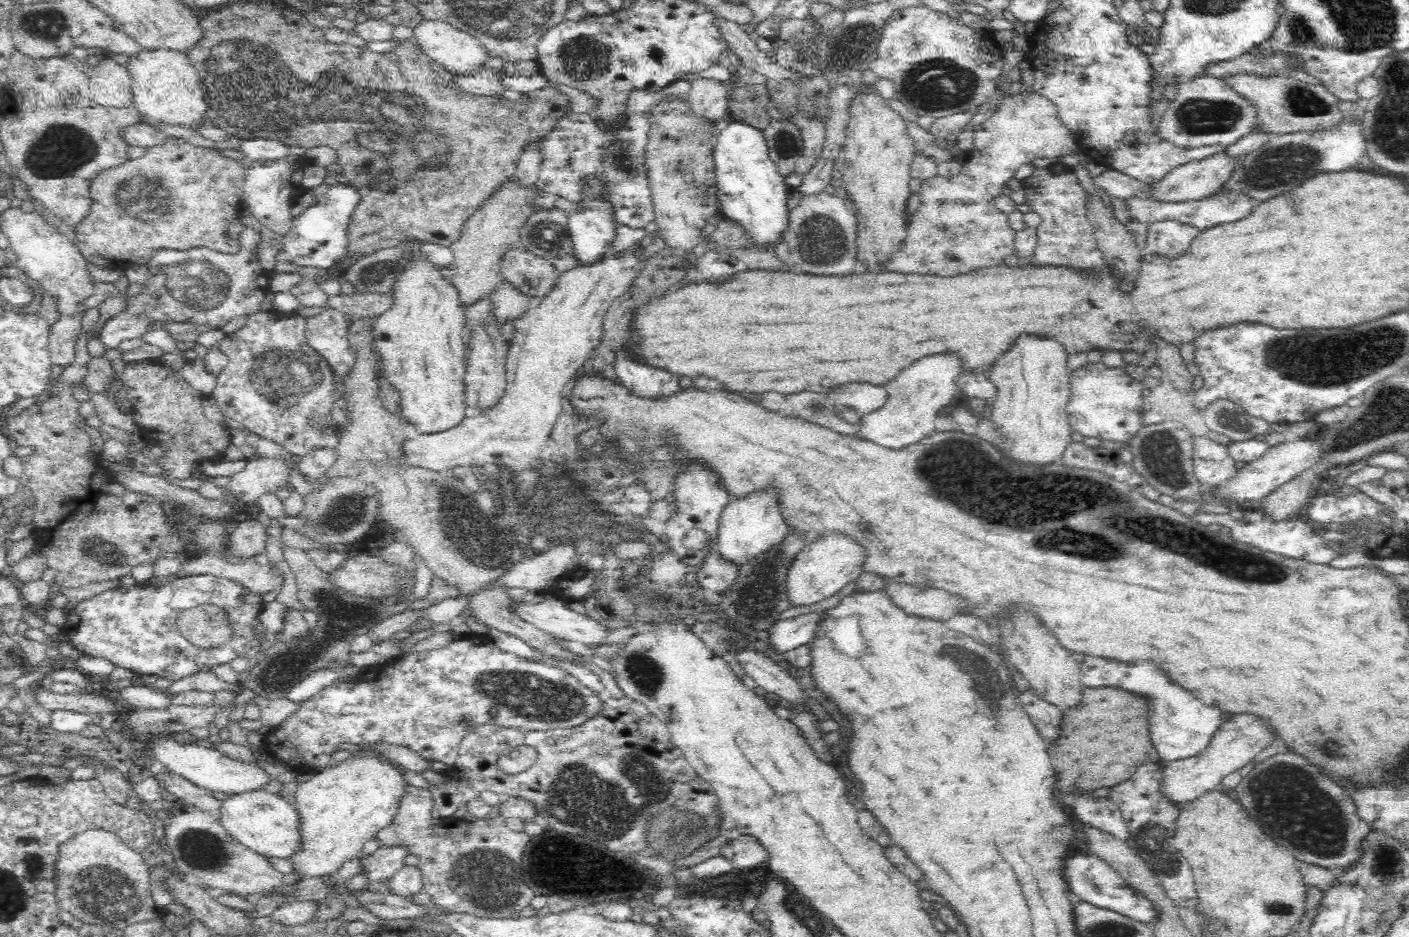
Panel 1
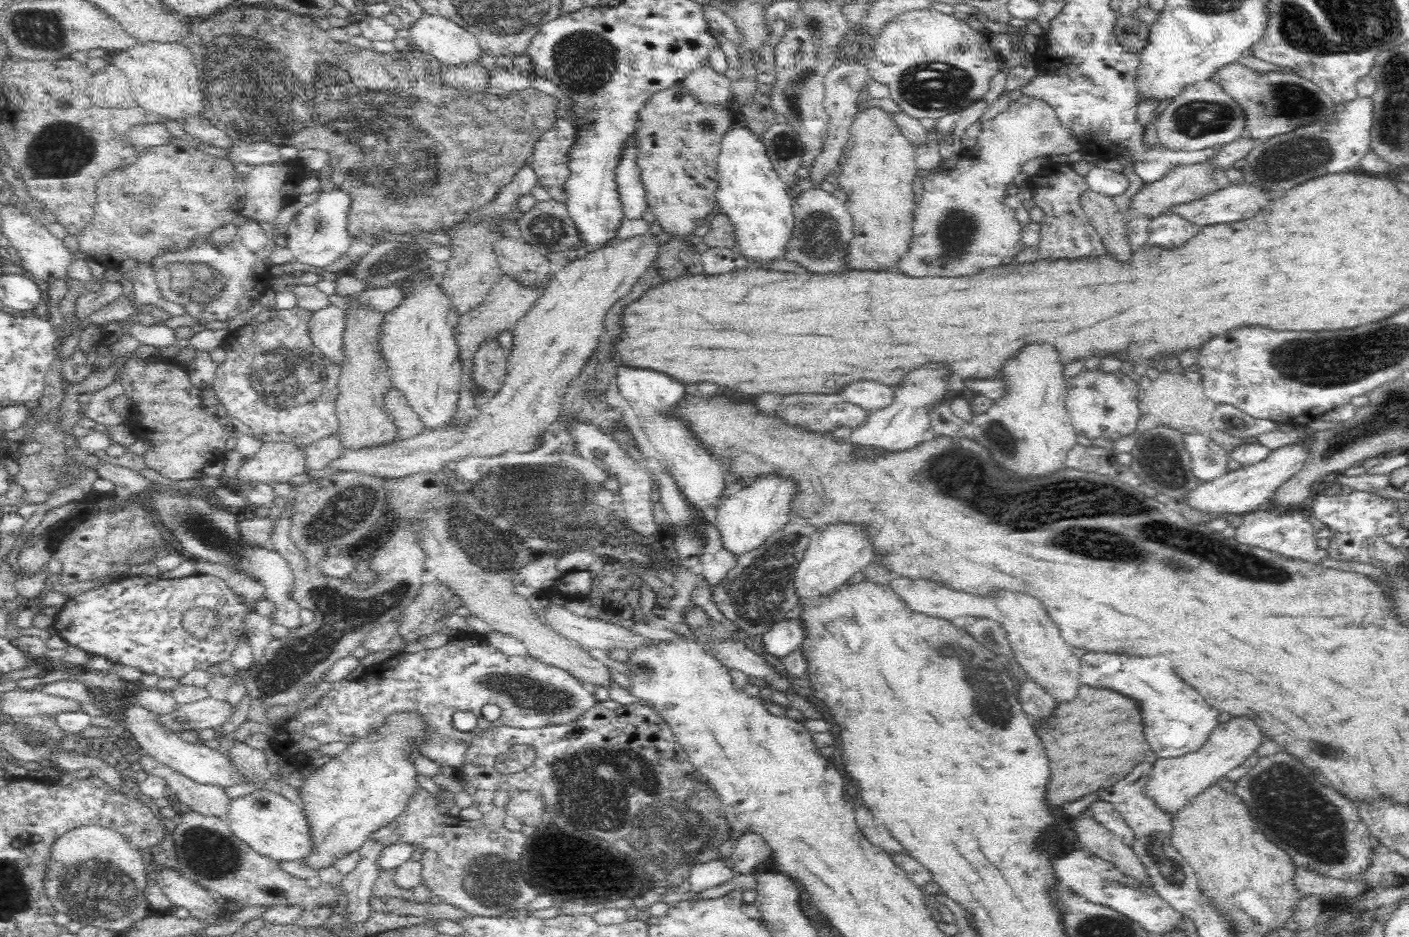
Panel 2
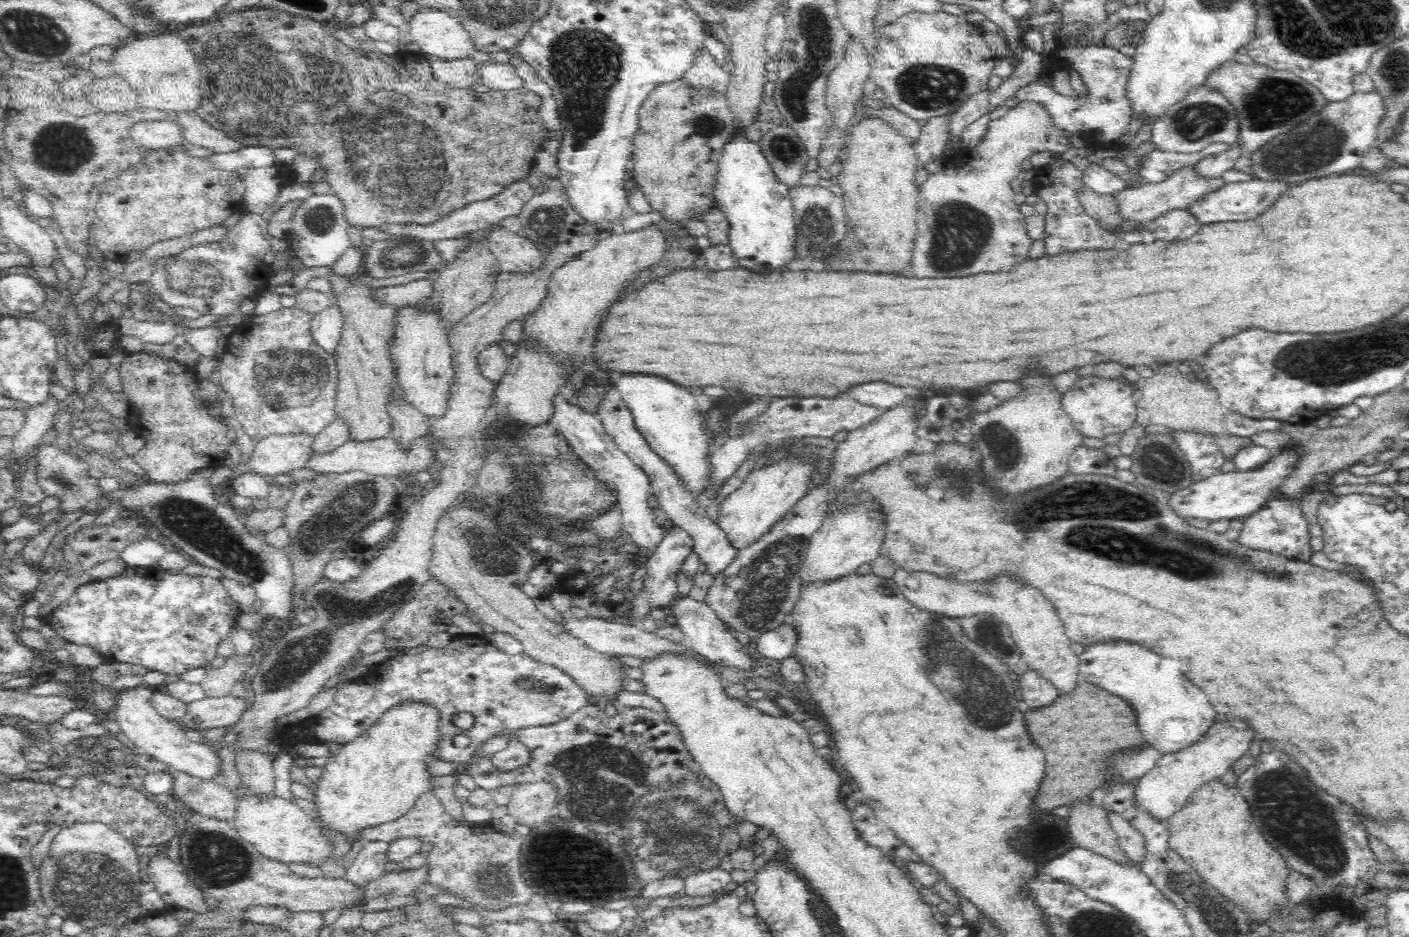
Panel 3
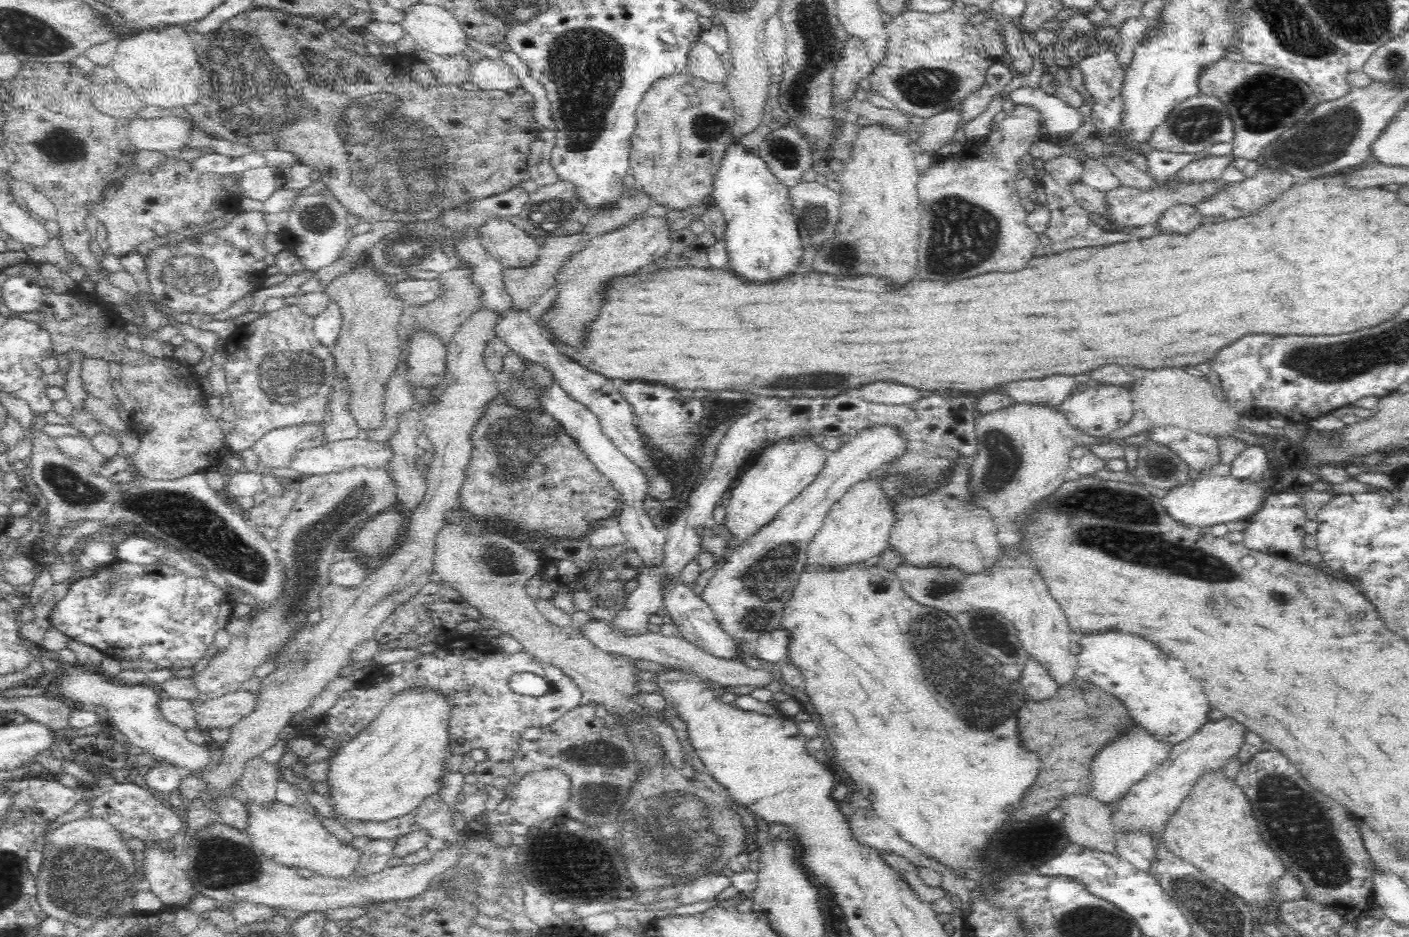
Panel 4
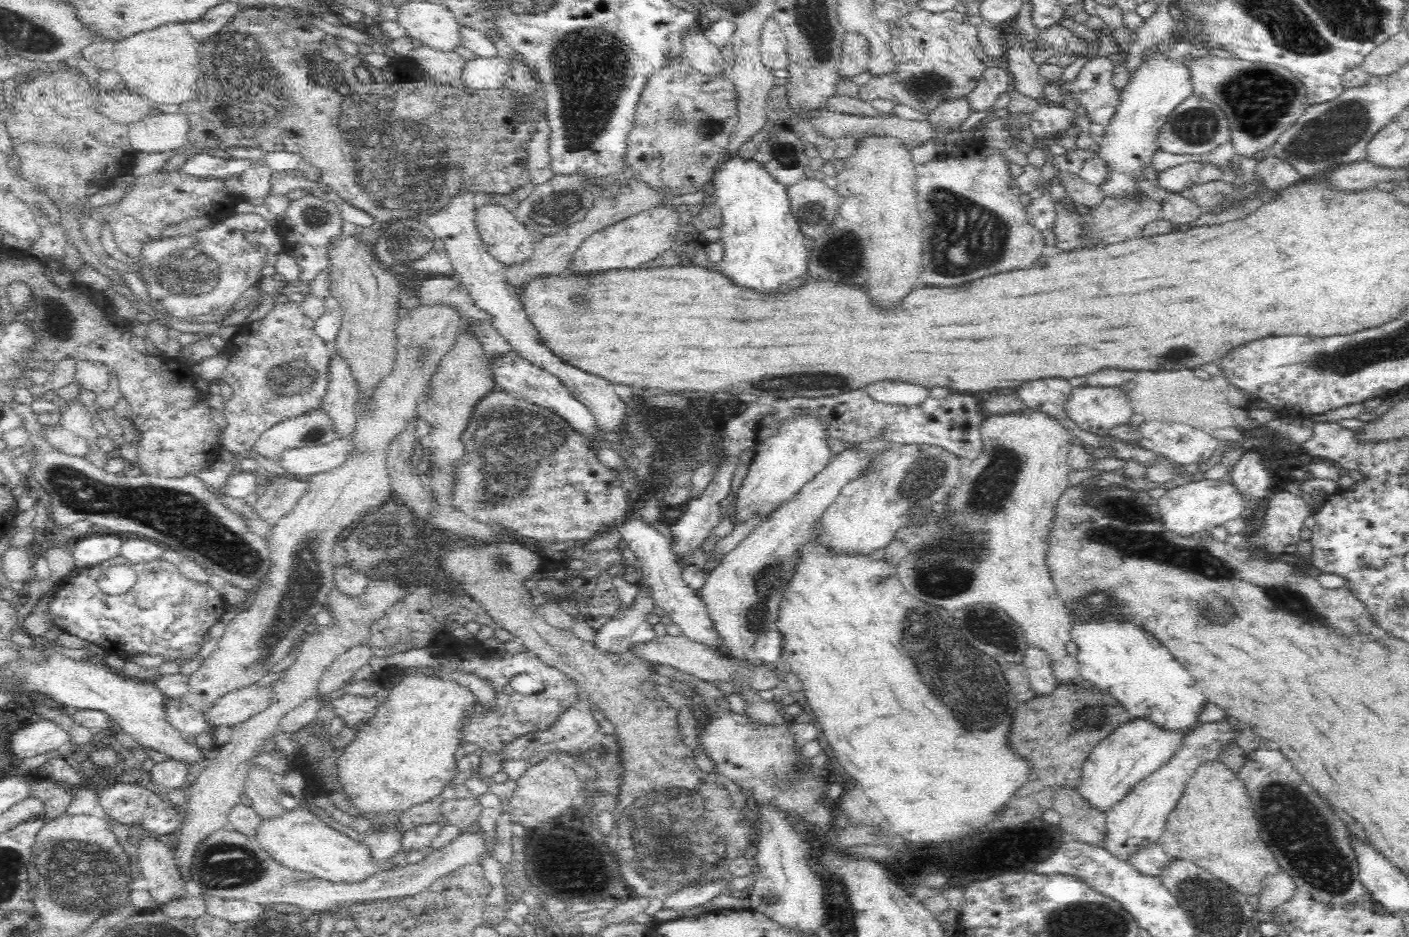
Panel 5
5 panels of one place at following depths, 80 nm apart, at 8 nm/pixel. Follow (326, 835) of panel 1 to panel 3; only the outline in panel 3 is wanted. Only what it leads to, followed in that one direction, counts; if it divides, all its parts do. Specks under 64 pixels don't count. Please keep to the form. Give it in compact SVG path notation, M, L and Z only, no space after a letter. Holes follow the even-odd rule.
M406 699L386 709L354 742L342 745L338 754L328 757L320 778L315 782L316 788L312 789L316 795L314 806L318 810L316 822L322 831L342 832L348 836L350 844L354 844L360 839L360 830L396 820L412 810L416 800L432 790L432 772L428 760L434 758L434 754L441 749L440 722L440 707L428 701Z

